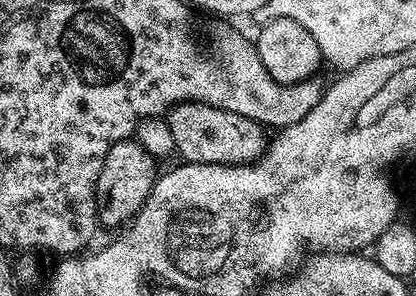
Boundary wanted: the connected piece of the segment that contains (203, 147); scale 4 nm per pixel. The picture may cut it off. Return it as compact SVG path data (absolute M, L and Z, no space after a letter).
M180 102L178 106L173 107L167 115L167 121L170 126L171 136L174 137L174 151L179 155L182 154L182 159L185 162L202 162L203 164L215 164L216 166L244 166L246 164L253 164L265 153L267 145L267 130L261 123L251 120L247 116L239 116L235 112L227 112L223 108L209 107L207 104L195 102Z

